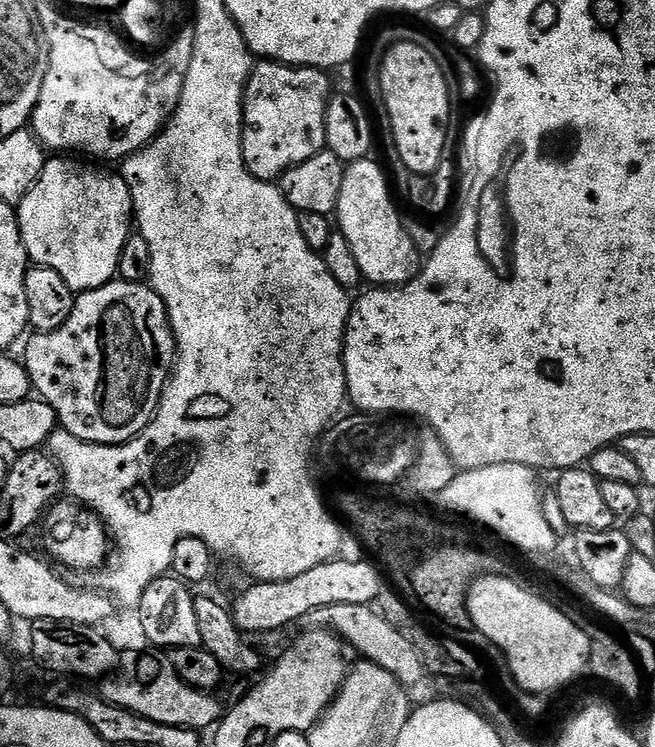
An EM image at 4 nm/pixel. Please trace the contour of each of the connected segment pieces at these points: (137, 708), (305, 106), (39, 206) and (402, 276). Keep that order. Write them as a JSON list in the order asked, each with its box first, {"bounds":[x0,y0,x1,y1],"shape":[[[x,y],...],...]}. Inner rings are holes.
[{"bounds":[98,652,222,730],"shape":[[[128,652],[124,656],[123,653],[122,664],[124,660],[124,669],[121,670],[120,676],[109,675],[101,683],[105,684],[98,688],[99,695],[114,706],[122,706],[134,714],[142,714],[142,718],[150,718],[150,722],[162,722],[166,726],[182,726],[197,730],[205,730],[204,728],[208,727],[211,729],[222,716],[222,707],[220,708],[220,700],[216,694],[203,688],[190,686],[176,673],[174,666],[168,659],[160,654],[152,655],[156,656],[139,656],[136,652]]]},{"bounds":[244,60,334,181],"shape":[[[264,60],[252,69],[252,76],[244,87],[244,165],[255,180],[279,181],[286,170],[314,158],[314,154],[325,151],[326,110],[334,95],[329,73],[319,68],[298,68],[291,64],[277,64]]]},{"bounds":[18,158,134,294],"shape":[[[48,158],[38,182],[22,198],[18,205],[18,219],[22,242],[28,251],[28,259],[33,265],[58,270],[66,286],[79,294],[101,288],[117,279],[120,270],[122,246],[126,246],[130,229],[134,224],[132,195],[126,186],[123,175],[111,176],[96,168],[79,164],[76,158]]]},{"bounds":[334,158,422,286],"shape":[[[372,158],[353,160],[344,169],[342,194],[334,213],[338,230],[350,242],[354,258],[358,258],[360,275],[372,286],[399,286],[408,284],[422,267],[421,253],[410,242],[405,221],[400,221],[392,196],[388,193],[388,180]]]}]

